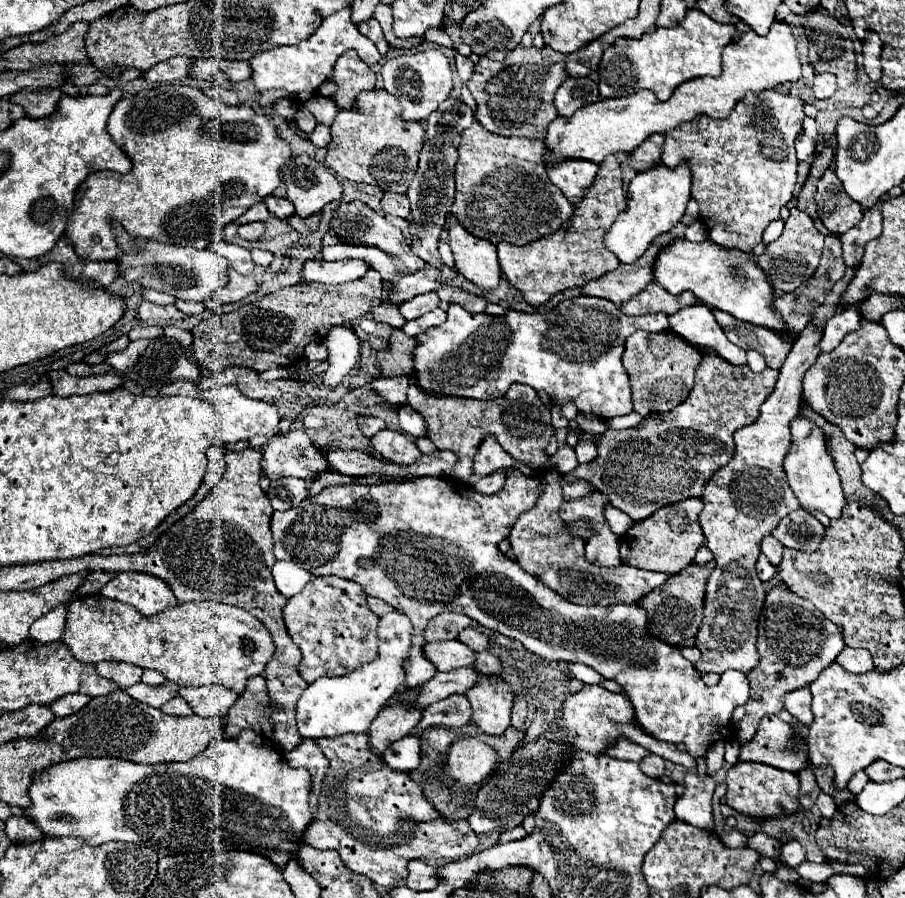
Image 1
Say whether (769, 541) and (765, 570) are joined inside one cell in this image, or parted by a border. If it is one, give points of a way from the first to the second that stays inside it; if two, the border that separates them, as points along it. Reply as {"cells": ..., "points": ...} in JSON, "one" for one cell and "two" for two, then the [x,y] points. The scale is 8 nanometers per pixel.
{"cells":"two","points":[[761,553],[763,553],[763,555],[765,555],[765,557],[769,559],[769,561],[774,566],[778,566]]}

